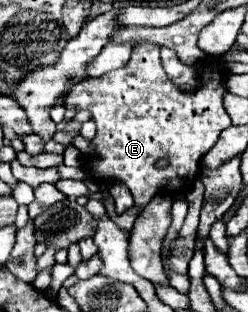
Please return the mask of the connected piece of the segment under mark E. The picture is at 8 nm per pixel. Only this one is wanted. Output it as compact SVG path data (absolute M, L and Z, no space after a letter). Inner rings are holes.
M142 41L134 47L130 61L122 69L110 71L98 79L84 79L76 87L72 87L72 91L66 95L66 109L90 111L92 121L96 123L96 137L90 141L92 157L86 155L88 173L100 181L126 185L134 197L138 211L142 211L156 195L176 195L192 187L192 181L200 173L200 159L206 155L206 151L210 151L210 147L214 147L216 137L220 137L220 133L232 125L230 115L222 105L222 99L228 93L226 71L216 67L218 65L202 63L200 83L194 91L184 91L176 87L166 75L160 61L160 47ZM160 157L166 157L170 161L170 167L164 171L156 169L156 161Z

